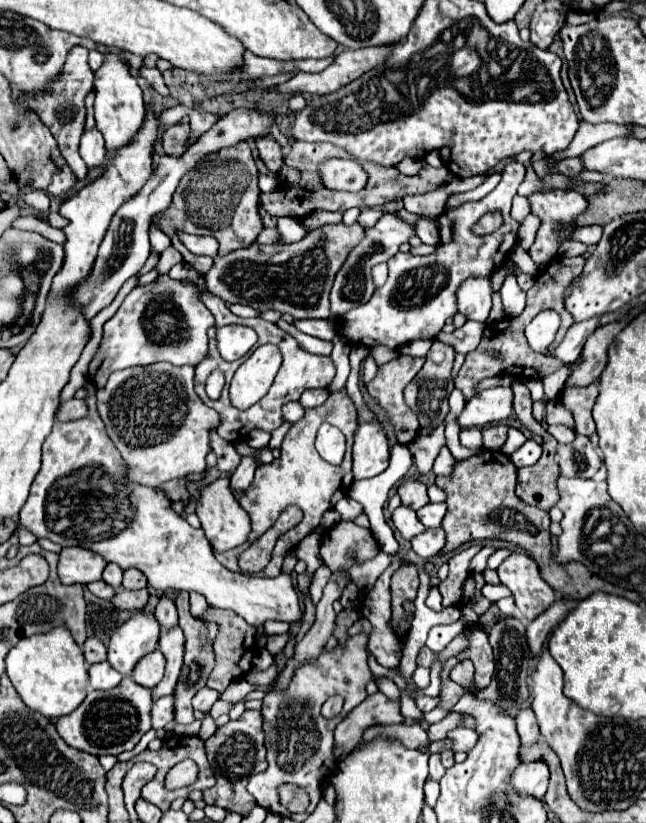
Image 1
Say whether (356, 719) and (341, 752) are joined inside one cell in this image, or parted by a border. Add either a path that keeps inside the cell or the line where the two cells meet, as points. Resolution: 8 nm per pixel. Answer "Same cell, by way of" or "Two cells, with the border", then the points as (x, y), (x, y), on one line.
Same cell, by way of (351, 736)

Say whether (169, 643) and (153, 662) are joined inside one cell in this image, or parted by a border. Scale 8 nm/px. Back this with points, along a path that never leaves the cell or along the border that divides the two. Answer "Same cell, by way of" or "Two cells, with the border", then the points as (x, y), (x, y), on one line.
Two cells, with the border (151, 690), (164, 678), (167, 663), (166, 656), (157, 648)

